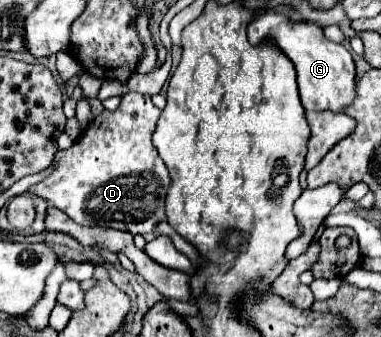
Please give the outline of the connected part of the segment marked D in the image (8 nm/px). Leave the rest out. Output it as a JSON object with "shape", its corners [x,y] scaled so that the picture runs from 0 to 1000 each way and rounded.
{"shape":[[[360,273],[328,279],[318,315],[302,332],[270,326],[260,344],[239,356],[234,380],[197,415],[186,439],[150,451],[155,487],[144,510],[113,540],[81,552],[76,570],[118,593],[134,593],[134,611],[150,611],[207,665],[276,671],[276,677],[328,682],[344,694],[386,694],[407,682],[412,665],[433,653],[433,588],[449,552],[444,504],[438,493],[428,493],[428,475],[417,469],[407,433],[396,427],[396,404],[407,392],[417,338],[423,326],[402,315],[391,285]]]}

